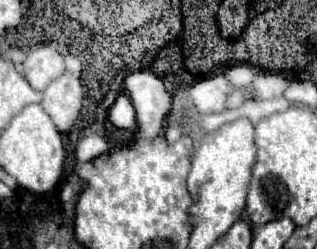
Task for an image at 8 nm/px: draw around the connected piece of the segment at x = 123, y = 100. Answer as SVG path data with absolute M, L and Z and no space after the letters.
M121 93L117 97L117 101L113 103L113 107L109 109L109 121L119 129L135 129L137 127L135 109L131 105L131 99L125 93Z

